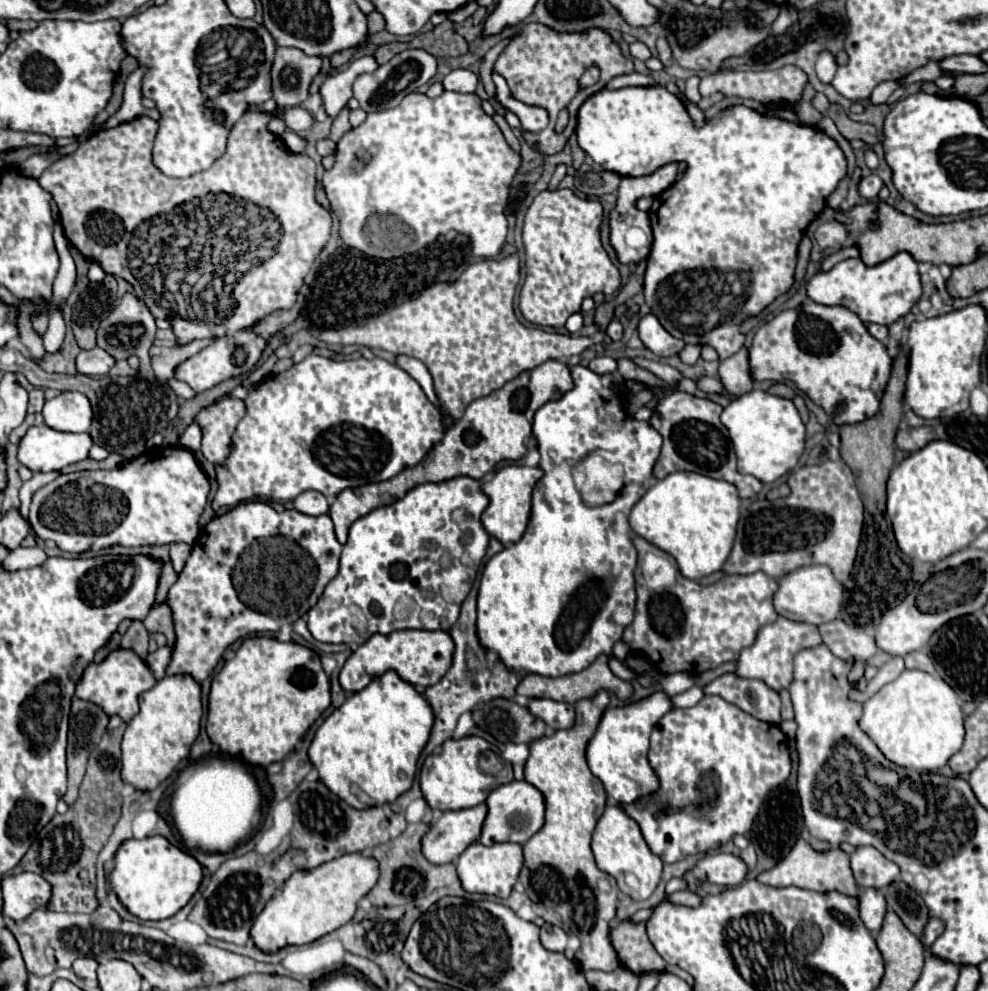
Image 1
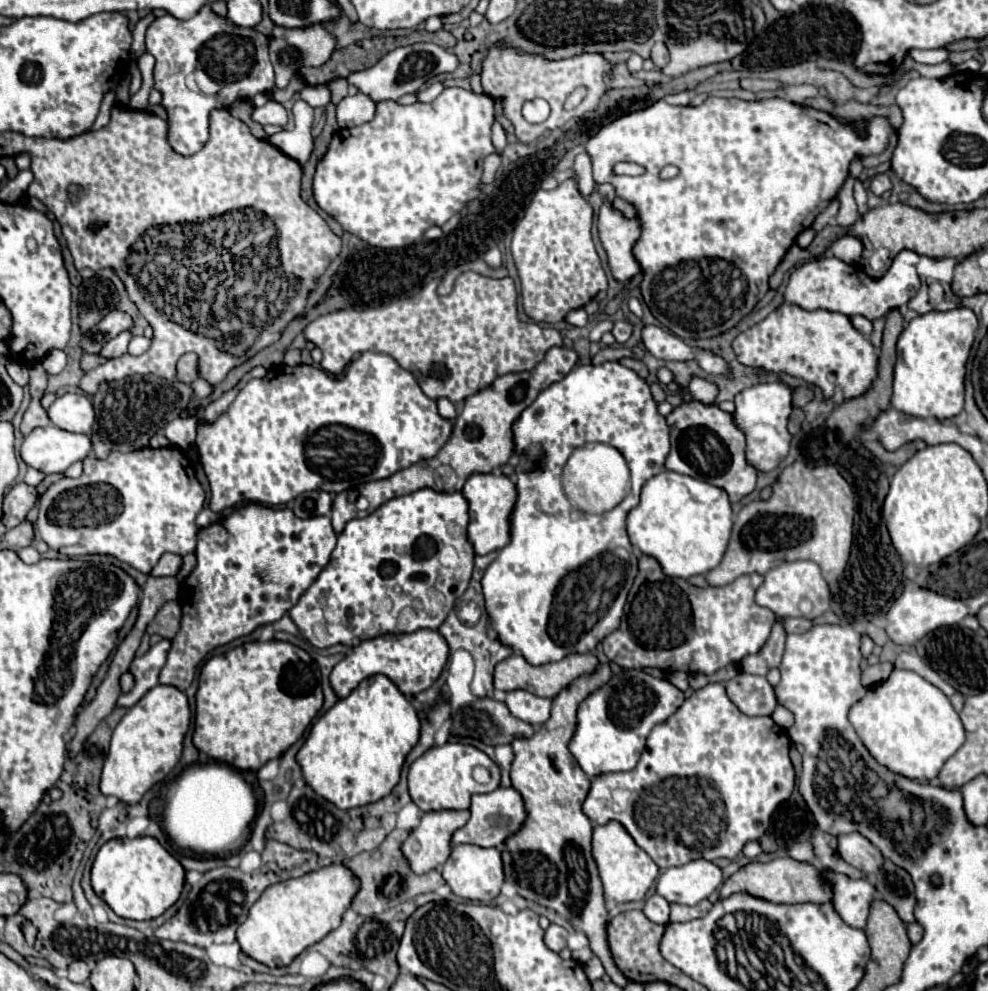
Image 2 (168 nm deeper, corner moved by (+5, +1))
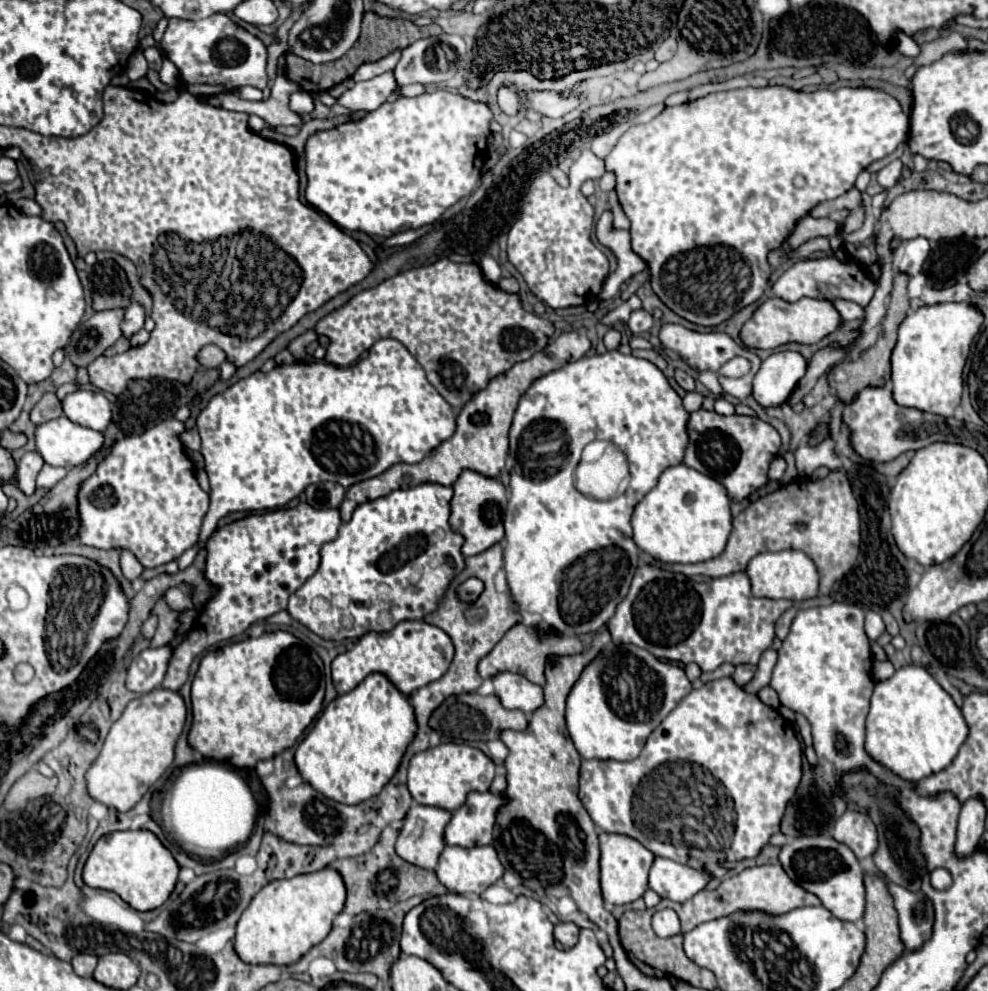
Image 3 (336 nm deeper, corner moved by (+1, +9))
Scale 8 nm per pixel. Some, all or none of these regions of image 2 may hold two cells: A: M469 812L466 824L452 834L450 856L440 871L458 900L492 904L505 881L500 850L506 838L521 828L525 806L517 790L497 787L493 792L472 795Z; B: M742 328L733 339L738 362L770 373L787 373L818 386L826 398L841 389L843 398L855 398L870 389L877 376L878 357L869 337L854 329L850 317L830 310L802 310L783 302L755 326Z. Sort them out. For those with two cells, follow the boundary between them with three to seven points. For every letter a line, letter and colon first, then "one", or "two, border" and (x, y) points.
A: two, border (452, 846), (458, 843), (469, 843), (482, 847), (496, 847), (499, 850)
B: one

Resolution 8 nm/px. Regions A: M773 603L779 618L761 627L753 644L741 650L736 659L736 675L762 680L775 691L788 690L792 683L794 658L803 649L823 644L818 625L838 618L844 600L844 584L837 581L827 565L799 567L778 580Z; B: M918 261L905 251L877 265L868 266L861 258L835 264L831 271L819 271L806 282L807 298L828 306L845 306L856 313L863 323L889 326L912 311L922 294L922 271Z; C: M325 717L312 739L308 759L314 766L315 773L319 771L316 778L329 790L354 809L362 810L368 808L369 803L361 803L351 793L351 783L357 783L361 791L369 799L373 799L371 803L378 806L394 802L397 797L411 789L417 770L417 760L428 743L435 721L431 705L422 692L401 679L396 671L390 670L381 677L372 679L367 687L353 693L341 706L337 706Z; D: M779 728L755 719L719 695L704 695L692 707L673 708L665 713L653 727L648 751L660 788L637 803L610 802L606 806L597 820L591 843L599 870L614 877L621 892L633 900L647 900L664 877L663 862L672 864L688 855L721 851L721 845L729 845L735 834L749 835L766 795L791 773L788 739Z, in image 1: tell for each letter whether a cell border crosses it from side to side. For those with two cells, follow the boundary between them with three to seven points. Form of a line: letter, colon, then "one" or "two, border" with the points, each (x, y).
A: two, border (780, 616), (808, 622), (817, 626)
B: one
C: one
D: two, border (620, 804), (638, 824), (646, 844), (662, 862)

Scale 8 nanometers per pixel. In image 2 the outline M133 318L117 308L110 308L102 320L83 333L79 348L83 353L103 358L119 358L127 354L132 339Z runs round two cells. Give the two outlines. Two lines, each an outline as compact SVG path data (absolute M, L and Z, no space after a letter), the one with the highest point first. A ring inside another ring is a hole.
M110 308L102 320L95 324L91 330L83 333L79 340L79 348L83 353L100 355L103 346L112 338L124 331L131 331L133 318L117 308Z
M132 331L121 332L121 334L118 334L118 336L112 338L109 342L106 342L102 351L100 351L100 357L107 359L119 358L124 354L127 354L128 345L132 337Z

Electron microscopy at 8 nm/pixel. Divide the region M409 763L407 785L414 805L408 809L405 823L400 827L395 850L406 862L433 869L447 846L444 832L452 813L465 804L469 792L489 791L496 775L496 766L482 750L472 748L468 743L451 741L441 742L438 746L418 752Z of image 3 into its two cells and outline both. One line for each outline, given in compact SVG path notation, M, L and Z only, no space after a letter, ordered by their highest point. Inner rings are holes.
M441 742L418 752L409 763L407 785L414 803L444 808L449 812L464 805L469 792L489 791L496 775L494 762L482 750L472 748L468 743Z
M414 803L413 807L409 808L406 813L405 823L400 827L400 834L395 843L396 854L414 866L433 869L438 864L439 856L444 847L447 846L444 832L452 818L452 813L444 808Z

